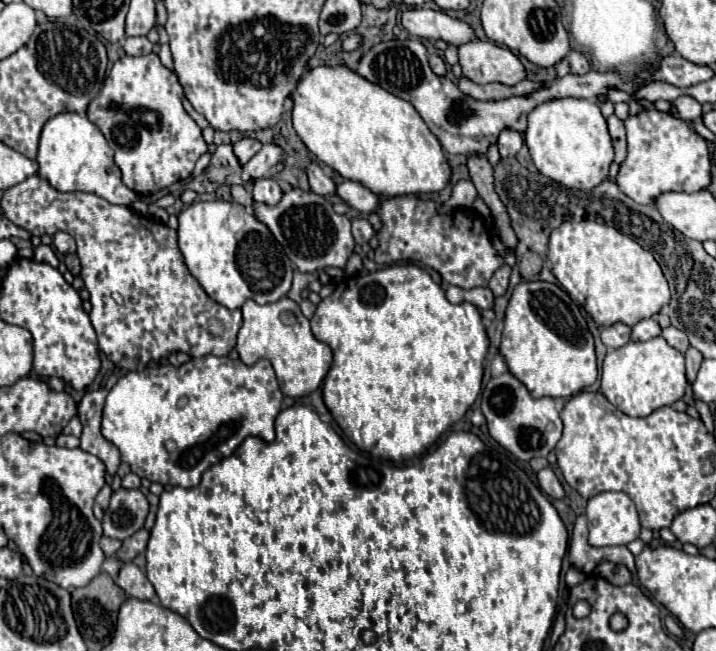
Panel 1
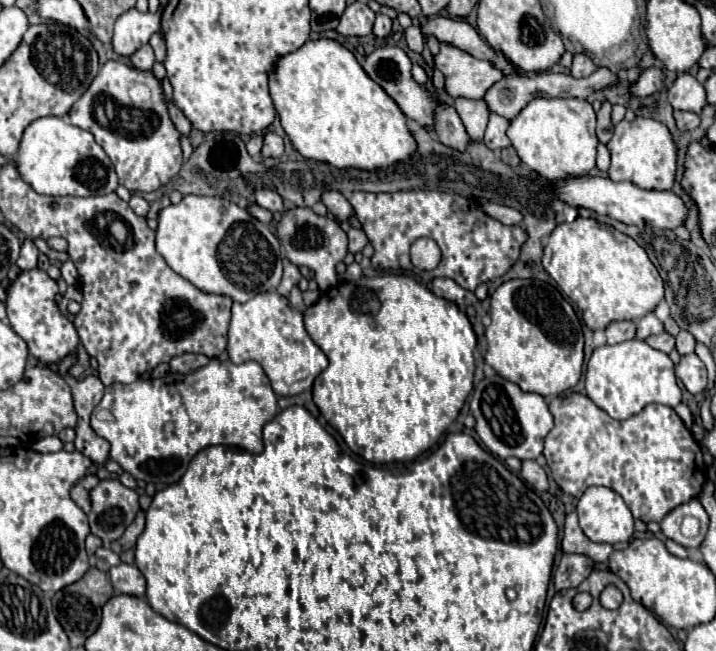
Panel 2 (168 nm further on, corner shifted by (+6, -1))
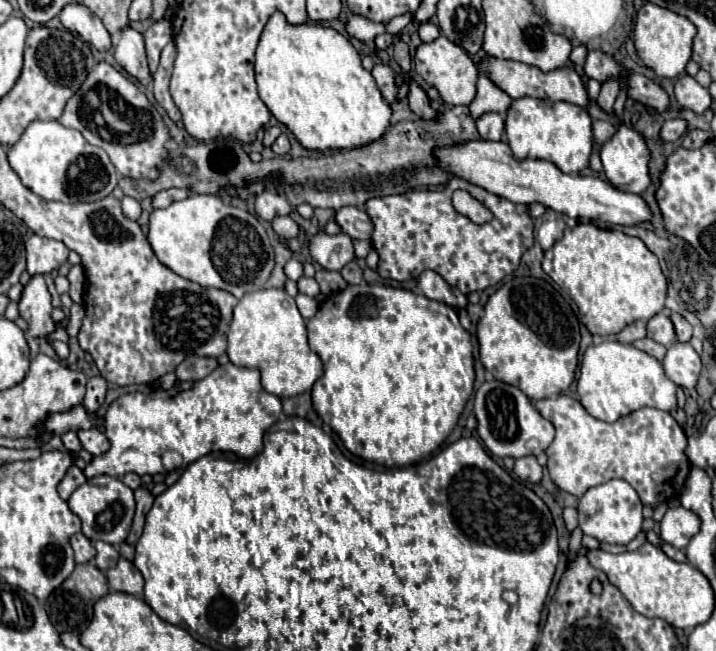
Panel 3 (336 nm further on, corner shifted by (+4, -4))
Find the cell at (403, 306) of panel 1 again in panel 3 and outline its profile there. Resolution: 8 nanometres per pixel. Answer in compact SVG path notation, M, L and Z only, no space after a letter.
M349 285L347 289L329 295L317 309L315 317L307 321L307 333L309 333L309 347L313 353L319 355L323 361L325 373L321 377L321 383L317 381L313 385L313 409L319 413L323 423L327 423L343 441L343 445L357 457L385 465L385 467L407 467L413 465L425 457L429 457L439 445L449 437L453 427L457 425L457 419L467 403L467 399L473 393L473 381L475 381L475 369L473 369L473 345L469 341L469 333L461 327L457 313L441 303L431 301L425 295L415 295L405 289L395 287L381 287L381 285Z

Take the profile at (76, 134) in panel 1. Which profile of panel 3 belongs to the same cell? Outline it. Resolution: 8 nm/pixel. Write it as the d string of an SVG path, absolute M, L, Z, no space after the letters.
M35 121L7 151L9 165L19 175L23 185L35 195L49 201L99 201L105 199L117 185L117 173L109 155L95 145L89 145L75 129L65 129L59 121Z

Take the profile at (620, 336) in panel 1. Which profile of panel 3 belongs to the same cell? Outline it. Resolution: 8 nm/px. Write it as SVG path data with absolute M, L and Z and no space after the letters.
M635 321L631 325L627 325L619 335L617 335L617 341L619 343L633 343L637 339L643 339L645 337L645 321Z

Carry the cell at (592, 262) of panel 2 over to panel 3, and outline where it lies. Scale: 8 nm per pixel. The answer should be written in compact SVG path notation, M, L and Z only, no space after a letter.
M581 223L573 229L567 229L565 235L546 251L542 261L543 270L577 303L583 325L593 335L615 335L625 325L643 319L649 321L653 315L663 311L667 295L667 279L661 271L659 259L645 247L637 237L629 237L621 231L599 229L593 223Z

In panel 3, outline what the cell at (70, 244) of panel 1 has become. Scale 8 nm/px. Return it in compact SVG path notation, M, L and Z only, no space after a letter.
M31 235L25 243L27 249L27 271L29 275L47 275L55 269L59 269L69 255L69 249L55 239Z

